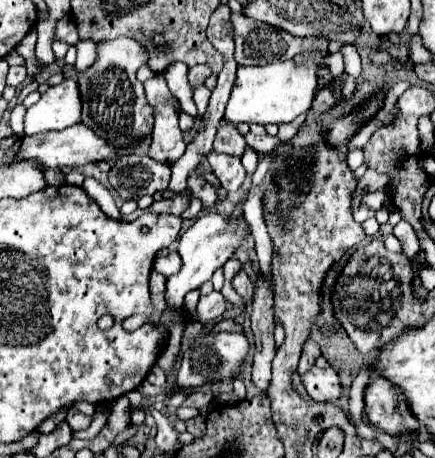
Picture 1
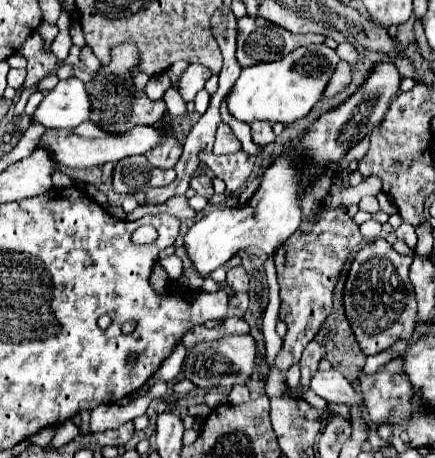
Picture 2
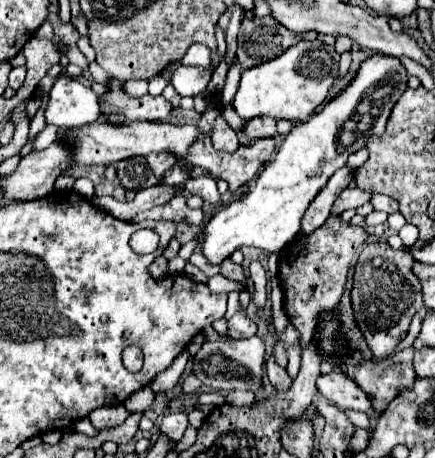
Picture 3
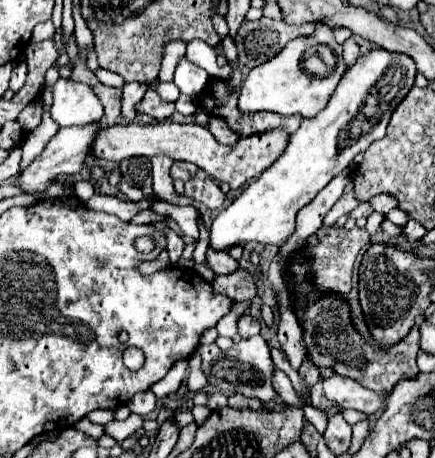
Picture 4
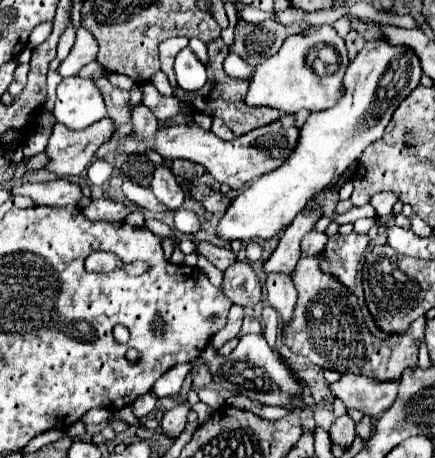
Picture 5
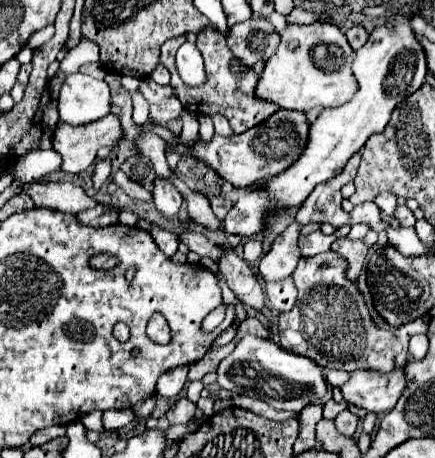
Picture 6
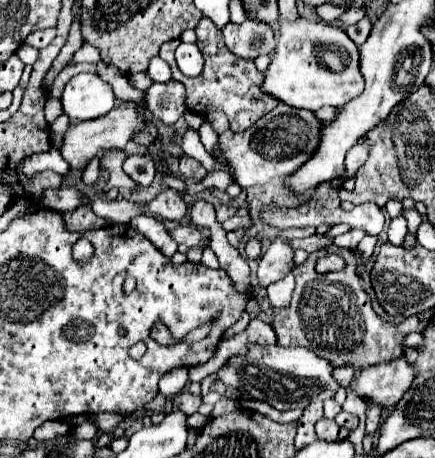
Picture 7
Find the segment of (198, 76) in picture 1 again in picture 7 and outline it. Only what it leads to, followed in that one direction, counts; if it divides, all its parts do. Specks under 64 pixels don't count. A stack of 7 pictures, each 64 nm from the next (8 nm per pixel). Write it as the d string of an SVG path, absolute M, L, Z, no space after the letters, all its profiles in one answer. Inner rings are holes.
M180 44L176 48L176 62L178 62L178 68L184 76L200 76L202 72L202 66L204 66L204 58L198 50L196 44Z

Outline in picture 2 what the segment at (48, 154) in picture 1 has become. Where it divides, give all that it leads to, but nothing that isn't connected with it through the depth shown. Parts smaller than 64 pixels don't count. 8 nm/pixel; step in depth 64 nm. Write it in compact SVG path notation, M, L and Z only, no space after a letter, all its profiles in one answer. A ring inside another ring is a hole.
M84 122L72 130L46 130L36 148L42 148L54 156L54 162L58 166L66 168L92 168L92 166L102 166L106 162L118 162L126 156L132 154L146 154L150 148L156 146L156 142L162 138L162 130L154 126L136 126L130 132L122 136L106 134L92 122Z

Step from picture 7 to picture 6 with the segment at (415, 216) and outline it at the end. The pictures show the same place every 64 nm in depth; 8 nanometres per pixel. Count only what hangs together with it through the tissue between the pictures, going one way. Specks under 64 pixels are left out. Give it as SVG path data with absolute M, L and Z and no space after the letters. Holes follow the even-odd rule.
M398 206L395 210L394 217L399 220L402 227L414 227L416 223L413 212L406 206Z

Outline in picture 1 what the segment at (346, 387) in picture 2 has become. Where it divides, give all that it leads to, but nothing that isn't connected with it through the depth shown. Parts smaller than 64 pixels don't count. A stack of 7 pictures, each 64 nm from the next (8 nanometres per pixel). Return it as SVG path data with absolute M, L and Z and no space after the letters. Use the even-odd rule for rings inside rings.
M312 366L304 376L300 376L300 382L306 388L306 394L316 402L336 402L342 394L342 384L334 368L318 368Z

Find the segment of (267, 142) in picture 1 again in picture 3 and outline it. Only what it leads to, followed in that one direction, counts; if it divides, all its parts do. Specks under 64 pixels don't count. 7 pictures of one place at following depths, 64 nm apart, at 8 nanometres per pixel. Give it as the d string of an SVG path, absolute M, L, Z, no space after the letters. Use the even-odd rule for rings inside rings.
M264 116L264 118L254 118L246 124L246 134L250 138L272 138L276 134L274 120Z

